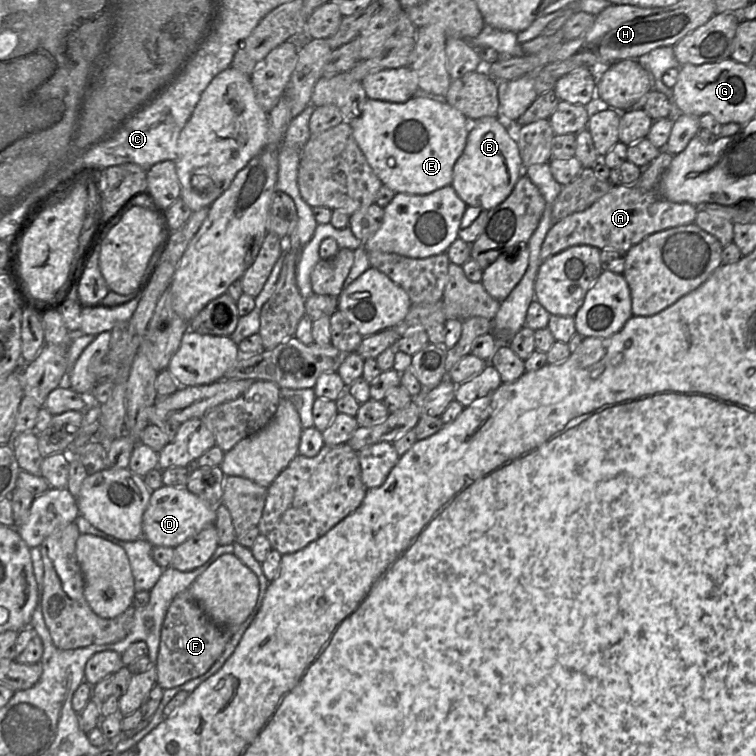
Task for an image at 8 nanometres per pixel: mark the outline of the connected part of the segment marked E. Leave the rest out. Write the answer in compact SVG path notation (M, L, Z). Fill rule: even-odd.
M423 93L405 103L367 99L359 117L349 122L355 141L382 184L395 193L430 194L453 180L453 167L463 153L471 122L444 99L432 99Z

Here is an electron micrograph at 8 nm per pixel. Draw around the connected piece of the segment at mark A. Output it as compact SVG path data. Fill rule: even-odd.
M660 152L632 185L613 186L608 193L582 212L571 214L553 224L540 251L542 262L572 246L587 245L599 250L627 252L647 236L656 232L693 223L698 207L689 203L675 203L663 198L658 184L672 161L673 155Z

